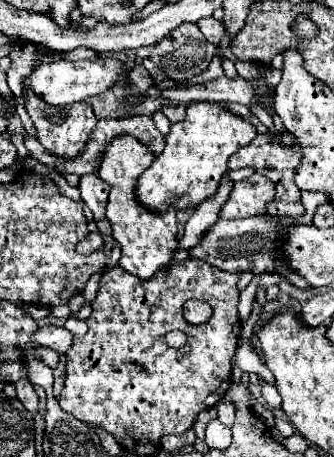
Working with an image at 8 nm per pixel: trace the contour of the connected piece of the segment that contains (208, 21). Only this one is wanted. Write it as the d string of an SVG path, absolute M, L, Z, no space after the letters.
M214 16L202 18L202 20L198 22L198 26L200 26L202 34L206 36L206 40L212 42L212 44L220 44L220 40L222 40L222 36L224 36L224 32L226 32L224 24L222 24L220 20L216 20Z

